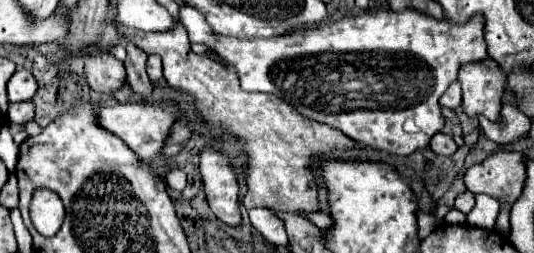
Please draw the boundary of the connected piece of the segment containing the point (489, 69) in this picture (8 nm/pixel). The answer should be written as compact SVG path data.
M484 58L482 62L464 64L458 80L462 84L462 110L466 116L486 116L492 122L500 120L506 78L494 60Z

